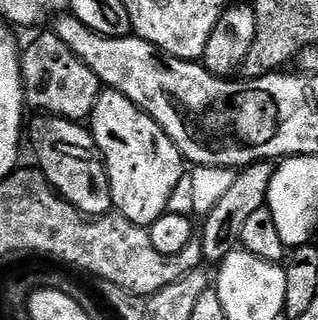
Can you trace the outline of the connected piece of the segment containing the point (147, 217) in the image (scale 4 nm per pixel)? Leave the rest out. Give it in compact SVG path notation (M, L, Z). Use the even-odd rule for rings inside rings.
M115 91L101 92L92 108L90 128L108 171L115 212L135 225L153 225L163 213L169 212L168 204L180 180L183 182L186 177L186 162L178 147L149 113L143 113L126 95Z

